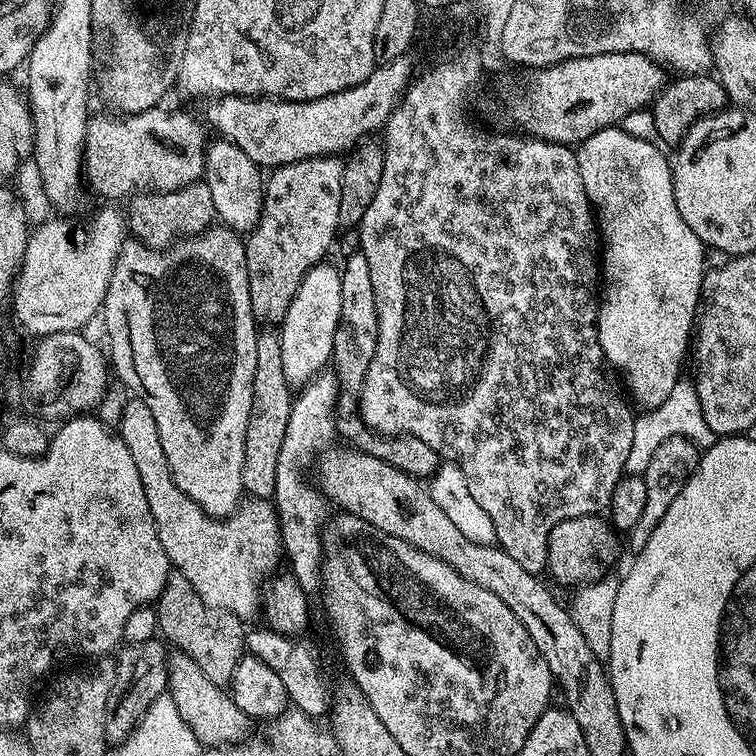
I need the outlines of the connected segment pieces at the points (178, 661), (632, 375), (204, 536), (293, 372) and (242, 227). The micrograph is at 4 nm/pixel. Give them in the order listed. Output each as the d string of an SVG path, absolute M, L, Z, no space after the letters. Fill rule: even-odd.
M176 650L173 655L169 655L168 659L168 687L167 695L171 696L174 706L178 706L178 714L182 714L182 722L186 722L186 726L190 726L190 730L194 730L194 738L200 740L201 745L208 748L223 748L227 745L234 744L245 739L244 736L248 732L248 724L250 718L242 710L238 710L238 706L232 701L231 695L221 685L210 682L210 678L206 678L202 674L202 670L192 658L185 652Z
M613 126L598 130L590 138L581 140L575 149L576 161L578 162L578 174L582 174L582 186L588 195L594 209L594 215L598 221L598 236L602 241L602 299L598 304L596 313L596 329L598 330L598 342L604 351L605 361L613 369L624 375L624 380L628 383L627 391L632 391L631 399L635 401L641 409L647 410L662 406L666 398L670 398L670 390L682 378L680 367L684 364L684 355L689 355L690 341L694 336L694 325L698 320L698 309L702 304L702 289L704 287L704 273L706 271L706 245L700 241L698 234L682 222L682 214L678 214L678 202L674 198L674 186L672 185L672 166L669 157L664 157L656 149L657 145L650 140L643 140L637 136L632 136L624 131L623 127Z
M132 398L125 403L118 435L126 450L130 450L130 458L134 458L138 478L142 478L142 490L146 490L146 502L150 502L150 514L158 530L162 550L166 550L168 555L169 565L183 574L186 582L198 590L198 598L202 598L202 602L211 608L226 610L245 622L251 621L251 616L259 617L262 612L262 589L268 577L281 567L280 556L285 555L280 537L280 517L275 507L269 501L248 498L227 518L207 516L174 482L166 454L162 454L158 422L154 422L154 414L150 414L150 406L146 406L146 402Z
M319 262L302 278L283 320L278 325L278 335L282 346L282 374L286 374L289 386L303 386L315 376L321 375L332 358L334 350L334 330L338 330L338 318L342 312L342 282L340 268L329 262Z
M216 138L209 143L204 157L203 183L208 185L208 199L211 211L220 215L219 223L232 229L237 234L247 234L258 222L260 211L264 205L265 177L260 165L255 164L238 146L228 140Z

